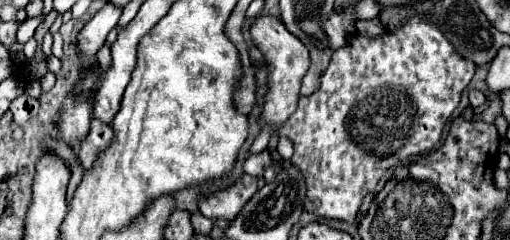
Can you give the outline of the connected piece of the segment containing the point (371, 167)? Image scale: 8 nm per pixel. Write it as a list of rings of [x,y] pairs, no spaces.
[[[410,18],[400,30],[388,32],[388,34],[382,36],[382,38],[366,38],[366,36],[358,36],[358,34],[352,36],[346,46],[342,46],[340,50],[334,52],[328,70],[322,74],[322,84],[320,84],[320,88],[318,88],[314,94],[310,94],[310,96],[300,96],[296,112],[286,120],[286,124],[284,124],[282,130],[280,130],[280,136],[290,138],[292,144],[294,144],[292,166],[302,172],[302,178],[304,178],[306,188],[308,188],[304,208],[306,208],[308,212],[316,214],[316,216],[322,216],[322,218],[332,218],[332,220],[342,220],[342,222],[354,222],[362,198],[376,188],[378,180],[382,178],[382,174],[384,174],[388,168],[396,166],[398,162],[406,162],[410,156],[428,152],[428,150],[440,140],[442,130],[444,130],[444,124],[448,122],[450,114],[456,110],[456,106],[458,106],[458,102],[460,102],[460,94],[462,94],[464,88],[470,84],[470,80],[472,80],[474,72],[476,72],[474,68],[476,68],[476,66],[474,66],[470,60],[464,60],[464,58],[452,48],[452,44],[446,40],[446,36],[438,30],[438,26],[436,26],[432,20],[428,22],[428,20],[424,20],[424,18]]]

